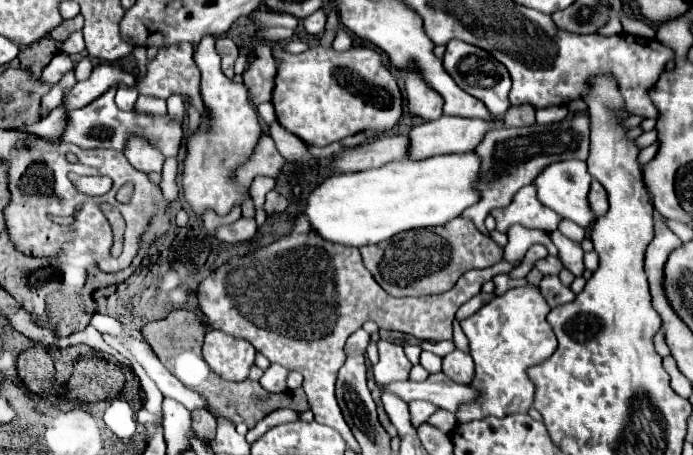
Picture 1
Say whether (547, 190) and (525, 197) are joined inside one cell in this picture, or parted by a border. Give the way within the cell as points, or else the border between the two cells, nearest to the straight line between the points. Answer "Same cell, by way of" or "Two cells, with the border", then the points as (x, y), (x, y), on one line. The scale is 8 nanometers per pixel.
Two cells, with the border (534, 183), (537, 188), (538, 200), (541, 200), (542, 204), (545, 204), (565, 219)

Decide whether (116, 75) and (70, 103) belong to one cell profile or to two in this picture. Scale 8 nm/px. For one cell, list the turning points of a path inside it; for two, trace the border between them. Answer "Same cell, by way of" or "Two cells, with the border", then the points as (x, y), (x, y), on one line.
Same cell, by way of (73, 102)

